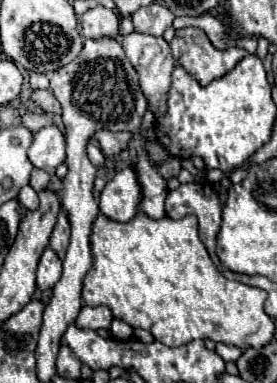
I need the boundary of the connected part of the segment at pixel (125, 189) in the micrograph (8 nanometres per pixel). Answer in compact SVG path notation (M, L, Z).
M130 167L118 171L114 175L114 179L110 179L106 183L106 187L102 189L100 195L100 213L112 221L130 221L136 213L138 213L138 183L134 183L134 171L130 171Z

